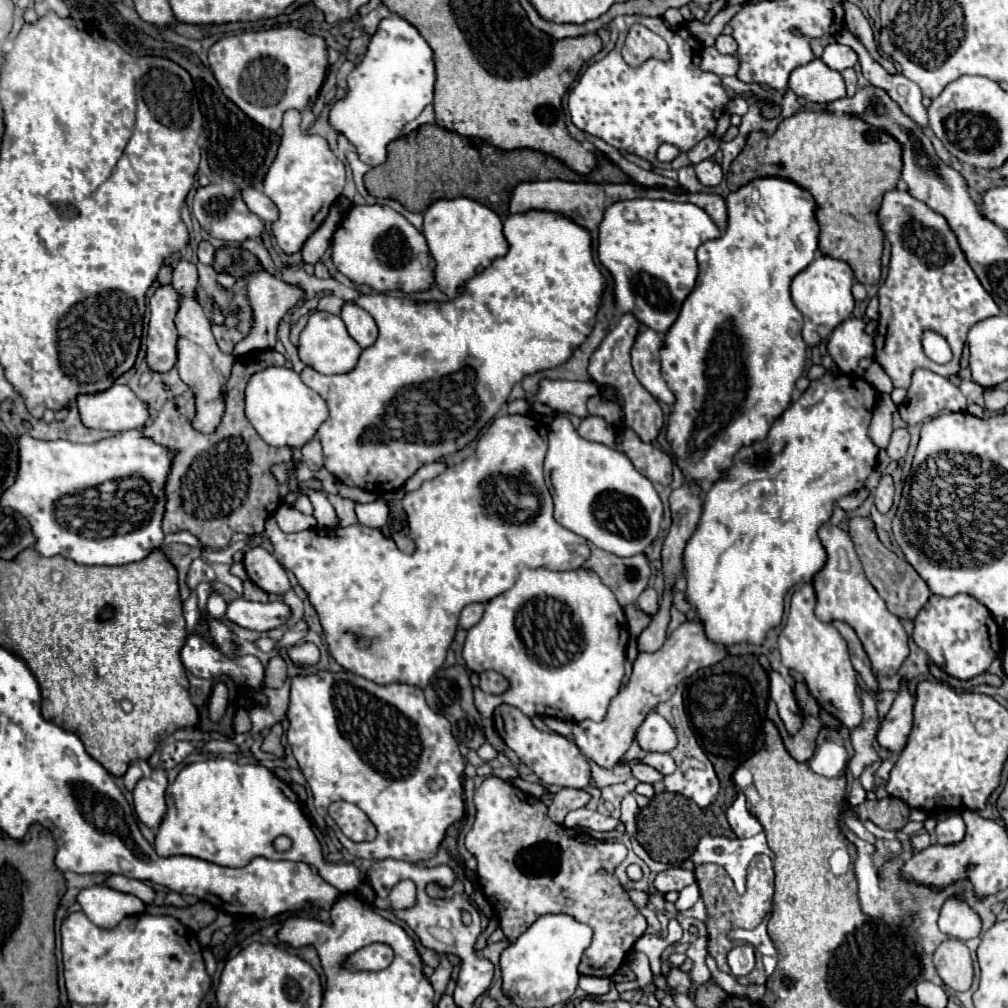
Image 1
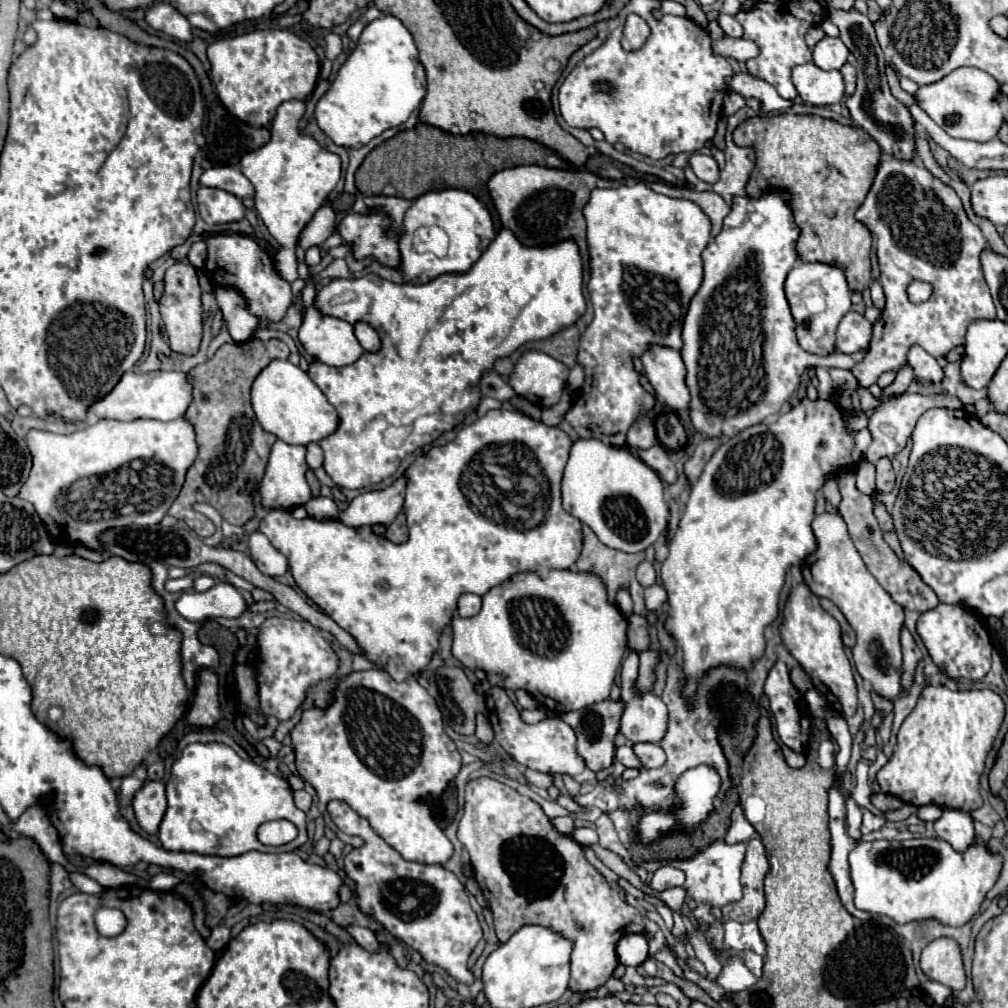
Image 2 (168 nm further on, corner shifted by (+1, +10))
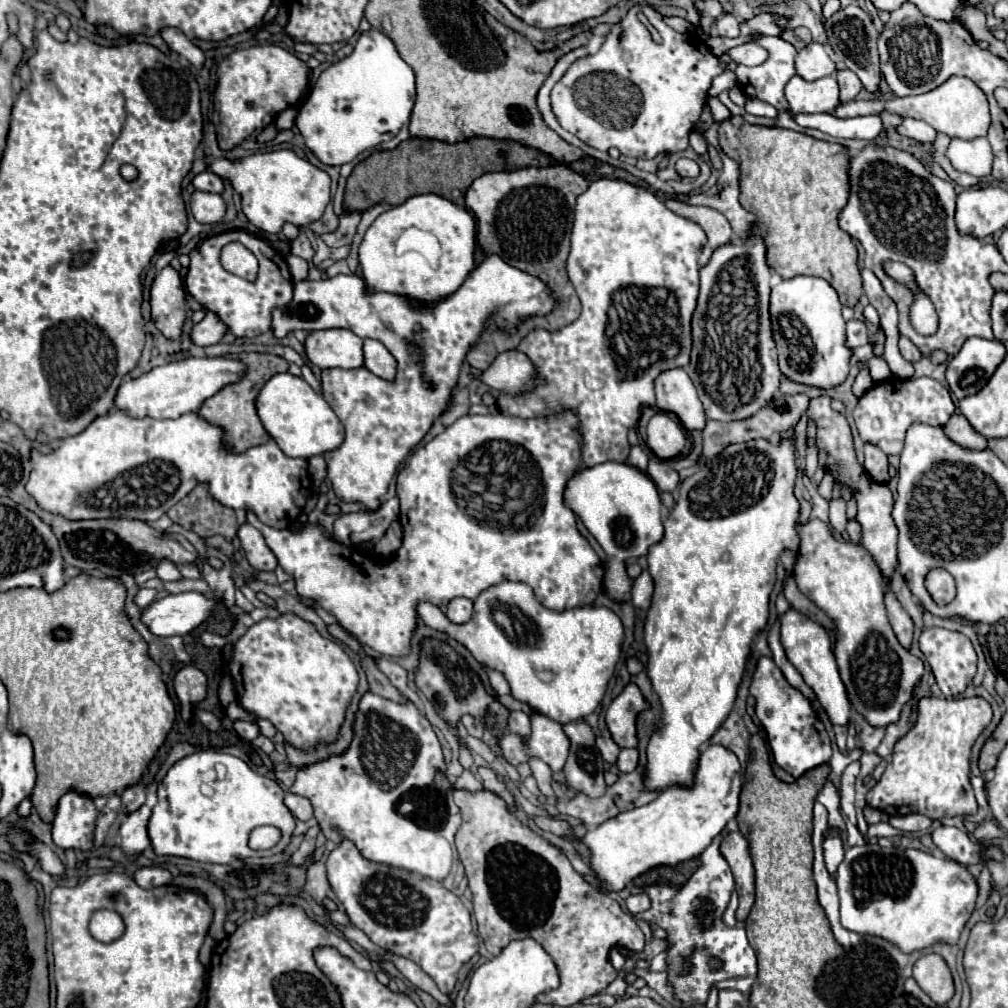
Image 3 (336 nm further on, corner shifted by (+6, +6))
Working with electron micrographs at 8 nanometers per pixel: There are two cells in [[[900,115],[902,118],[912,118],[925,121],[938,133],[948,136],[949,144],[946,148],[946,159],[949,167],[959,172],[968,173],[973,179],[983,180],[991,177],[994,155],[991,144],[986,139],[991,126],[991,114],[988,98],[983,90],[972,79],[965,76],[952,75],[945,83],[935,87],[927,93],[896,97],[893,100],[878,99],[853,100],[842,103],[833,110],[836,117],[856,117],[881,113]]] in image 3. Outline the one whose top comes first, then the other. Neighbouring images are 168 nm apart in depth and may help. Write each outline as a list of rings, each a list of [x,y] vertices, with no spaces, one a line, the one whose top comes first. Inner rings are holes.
[[[952,75],[945,83],[935,87],[927,93],[920,95],[908,95],[896,97],[893,100],[878,99],[853,100],[842,103],[833,110],[836,117],[856,117],[875,115],[879,117],[881,113],[900,115],[902,118],[912,118],[925,121],[938,133],[943,133],[949,139],[972,140],[978,137],[986,137],[991,126],[991,114],[988,98],[983,90],[972,79],[965,76]]]
[[[986,137],[972,140],[949,139],[946,159],[951,169],[968,173],[973,179],[983,180],[983,175],[991,177],[994,155]]]

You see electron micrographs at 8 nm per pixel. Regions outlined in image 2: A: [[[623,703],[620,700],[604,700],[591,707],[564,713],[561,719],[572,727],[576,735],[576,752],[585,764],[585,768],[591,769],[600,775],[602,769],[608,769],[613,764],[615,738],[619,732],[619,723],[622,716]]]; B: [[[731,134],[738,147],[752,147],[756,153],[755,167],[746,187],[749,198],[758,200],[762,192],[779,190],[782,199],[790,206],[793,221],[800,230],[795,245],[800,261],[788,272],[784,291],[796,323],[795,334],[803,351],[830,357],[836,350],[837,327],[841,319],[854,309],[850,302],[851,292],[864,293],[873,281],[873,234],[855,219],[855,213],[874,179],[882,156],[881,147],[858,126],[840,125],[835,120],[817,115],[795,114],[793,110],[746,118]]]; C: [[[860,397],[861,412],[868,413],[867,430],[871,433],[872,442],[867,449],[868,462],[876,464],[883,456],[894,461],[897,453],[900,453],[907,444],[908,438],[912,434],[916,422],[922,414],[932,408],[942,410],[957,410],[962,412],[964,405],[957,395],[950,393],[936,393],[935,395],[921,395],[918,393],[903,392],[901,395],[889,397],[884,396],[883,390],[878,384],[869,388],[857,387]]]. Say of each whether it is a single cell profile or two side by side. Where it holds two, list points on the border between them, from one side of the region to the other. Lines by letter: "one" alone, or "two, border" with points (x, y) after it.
A: one
B: two, border (800, 261), (824, 262), (839, 266), (843, 270), (847, 287), (851, 291)
C: two, border (867, 388), (875, 400), (874, 406), (869, 413)

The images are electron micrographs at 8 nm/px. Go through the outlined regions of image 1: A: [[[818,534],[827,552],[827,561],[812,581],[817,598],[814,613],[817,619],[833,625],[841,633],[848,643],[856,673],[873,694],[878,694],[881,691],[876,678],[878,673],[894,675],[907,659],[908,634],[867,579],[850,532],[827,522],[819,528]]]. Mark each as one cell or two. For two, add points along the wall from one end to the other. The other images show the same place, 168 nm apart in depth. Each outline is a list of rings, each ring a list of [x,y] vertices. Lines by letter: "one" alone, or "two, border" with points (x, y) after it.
A: two, border (830, 623), (833, 620), (843, 620), (854, 631), (870, 661), (872, 671), (876, 675)

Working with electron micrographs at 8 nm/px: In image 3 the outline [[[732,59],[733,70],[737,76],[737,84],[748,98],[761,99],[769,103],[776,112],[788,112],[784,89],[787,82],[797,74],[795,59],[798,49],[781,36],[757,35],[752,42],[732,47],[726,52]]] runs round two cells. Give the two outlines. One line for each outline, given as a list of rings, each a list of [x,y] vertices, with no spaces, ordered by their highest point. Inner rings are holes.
[[[757,35],[754,36],[752,42],[766,49],[768,57],[761,65],[734,65],[733,70],[735,76],[737,76],[738,86],[748,98],[761,99],[762,102],[769,103],[777,113],[788,112],[789,102],[786,102],[784,89],[787,82],[797,74],[794,64],[798,49],[785,41],[785,39],[782,39],[781,36]]]
[[[755,42],[732,47],[726,54],[732,59],[733,65],[742,64],[746,66],[761,65],[768,57],[767,50]]]

